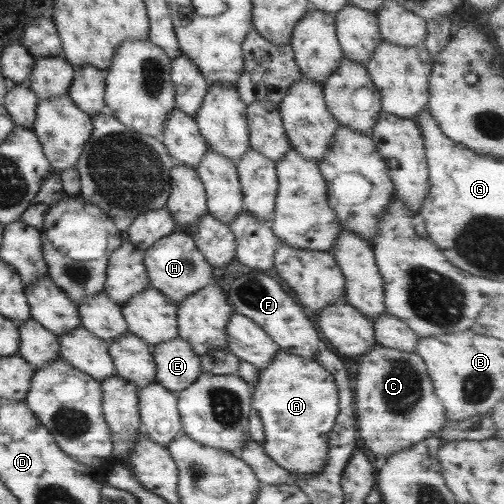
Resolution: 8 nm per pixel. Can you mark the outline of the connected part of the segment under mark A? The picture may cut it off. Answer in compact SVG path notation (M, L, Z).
M279 349L270 367L259 371L258 381L252 389L252 397L251 408L256 410L263 422L265 441L262 446L266 455L290 474L318 474L328 460L328 438L339 411L339 396L334 376L315 359L302 358Z

